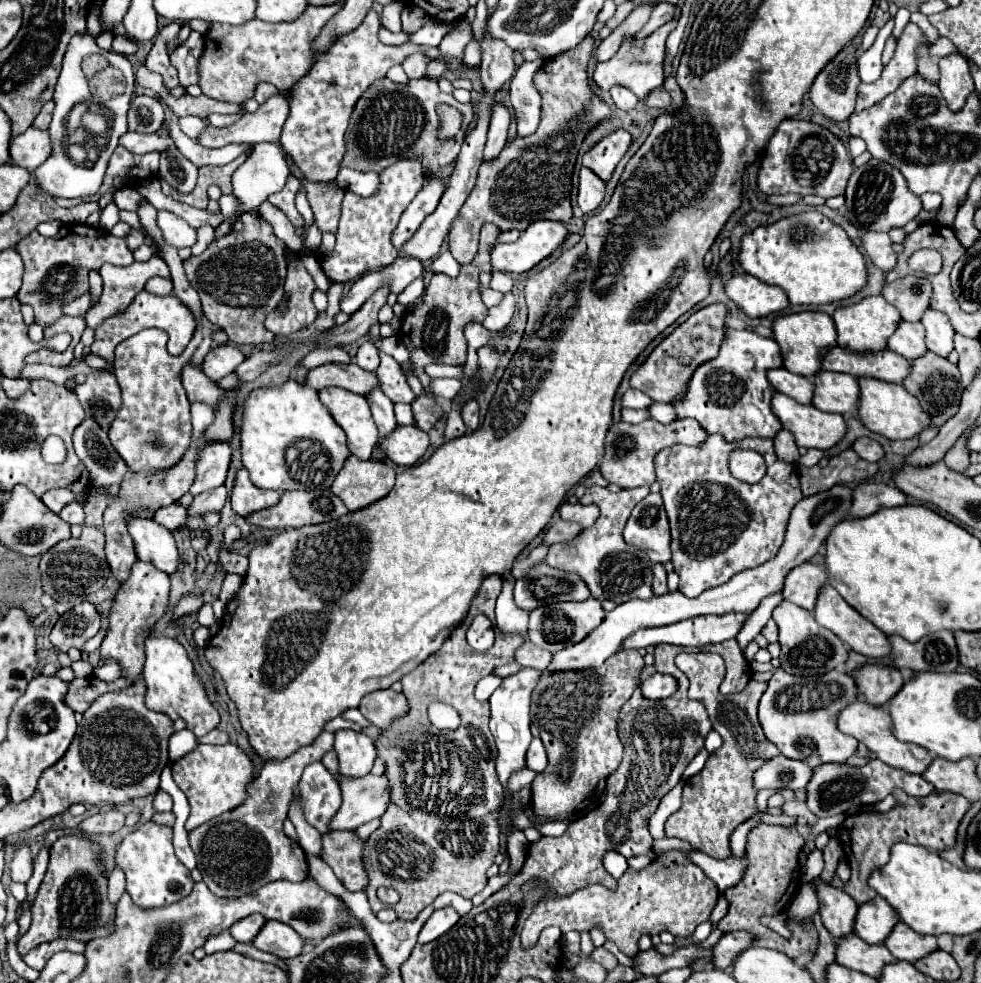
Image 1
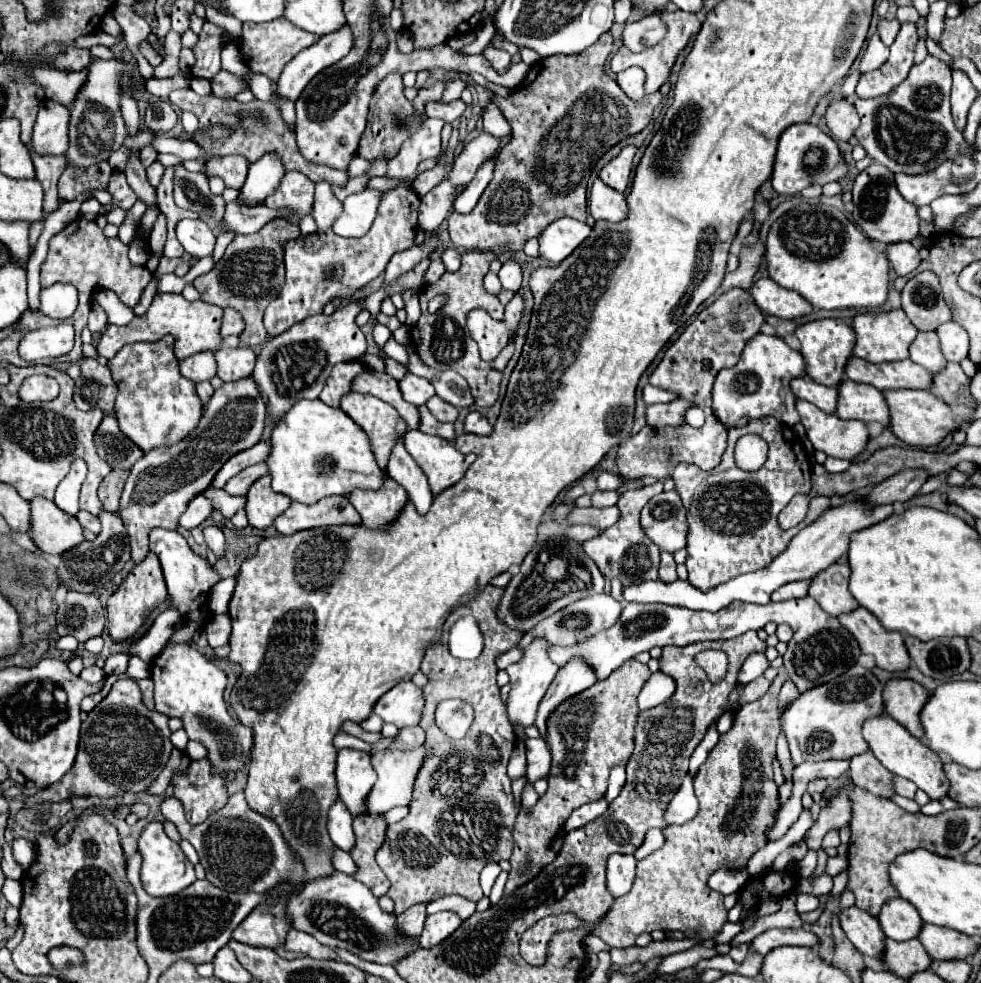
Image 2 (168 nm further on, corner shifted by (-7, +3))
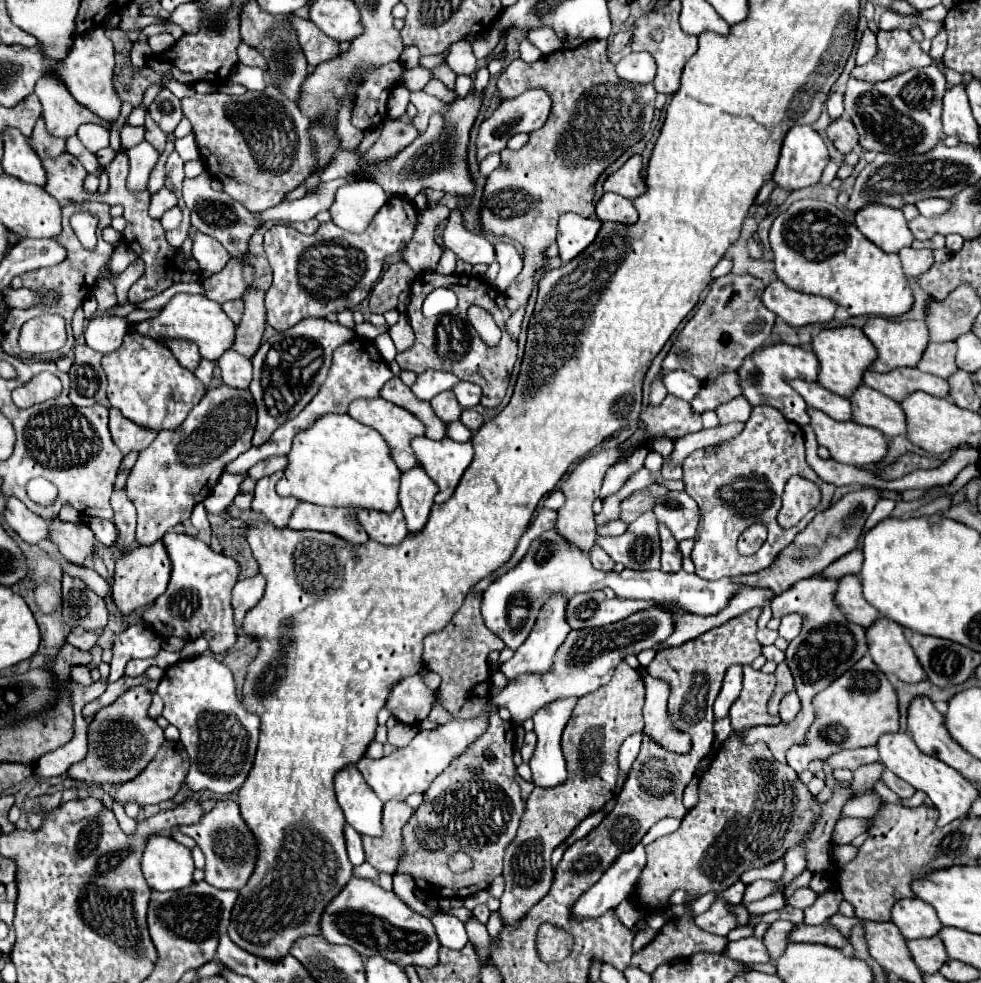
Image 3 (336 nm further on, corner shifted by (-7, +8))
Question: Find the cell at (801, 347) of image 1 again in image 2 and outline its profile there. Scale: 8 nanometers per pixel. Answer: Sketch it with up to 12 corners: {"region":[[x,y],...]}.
{"region":[[840,319],[796,327],[806,375],[836,387],[854,331]]}

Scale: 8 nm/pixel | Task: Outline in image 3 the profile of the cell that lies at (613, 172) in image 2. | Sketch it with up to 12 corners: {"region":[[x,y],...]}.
{"region":[[632,156],[608,176],[604,190],[628,200],[646,192],[642,158]]}

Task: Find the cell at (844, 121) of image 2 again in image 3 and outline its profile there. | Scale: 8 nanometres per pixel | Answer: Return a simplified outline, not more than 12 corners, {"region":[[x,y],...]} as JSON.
{"region":[[848,118],[834,120],[826,136],[842,154],[856,150],[858,132]]}

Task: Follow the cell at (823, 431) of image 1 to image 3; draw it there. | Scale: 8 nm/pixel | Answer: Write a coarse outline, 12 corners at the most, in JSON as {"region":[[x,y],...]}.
{"region":[[810,408],[818,444],[836,462],[882,462],[888,440],[874,428],[836,422]]}

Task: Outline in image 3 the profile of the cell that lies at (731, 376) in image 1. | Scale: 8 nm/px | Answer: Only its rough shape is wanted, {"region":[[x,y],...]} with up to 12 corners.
{"region":[[790,344],[754,354],[738,370],[744,398],[770,404],[790,422],[810,424],[794,378],[816,382],[814,352]]}

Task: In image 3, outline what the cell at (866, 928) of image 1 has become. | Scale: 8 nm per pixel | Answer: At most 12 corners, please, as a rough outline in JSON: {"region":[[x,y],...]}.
{"region":[[920,898],[898,900],[892,922],[906,940],[932,938],[942,928]]}

